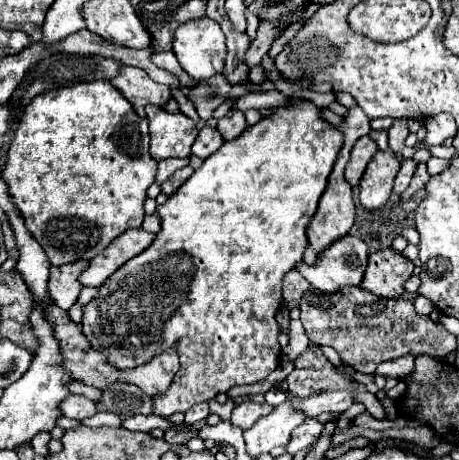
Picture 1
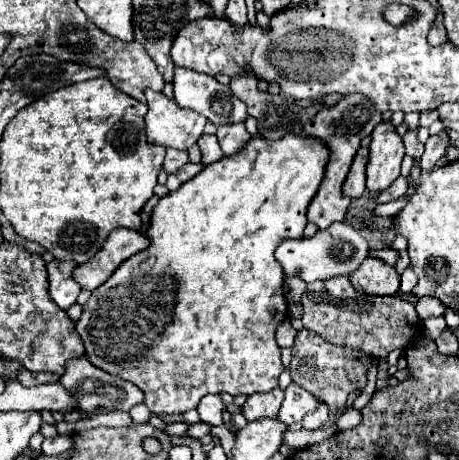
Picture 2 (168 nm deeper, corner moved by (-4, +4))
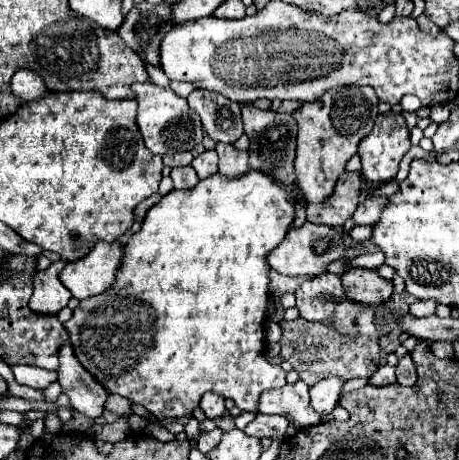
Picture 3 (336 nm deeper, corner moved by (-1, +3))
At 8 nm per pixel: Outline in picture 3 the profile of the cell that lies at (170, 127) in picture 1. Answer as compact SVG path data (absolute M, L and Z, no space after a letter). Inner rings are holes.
M133 83L135 99L139 103L137 127L145 139L145 147L155 155L175 155L191 151L203 139L203 125L195 109L187 105L187 99L179 97L171 87L157 87L153 83Z

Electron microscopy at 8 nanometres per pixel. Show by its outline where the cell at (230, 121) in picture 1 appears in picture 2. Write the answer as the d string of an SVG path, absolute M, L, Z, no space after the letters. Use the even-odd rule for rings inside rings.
M240 122L240 124L222 124L222 126L218 126L216 136L218 136L222 152L226 156L236 154L250 140L250 134L248 134L244 122Z

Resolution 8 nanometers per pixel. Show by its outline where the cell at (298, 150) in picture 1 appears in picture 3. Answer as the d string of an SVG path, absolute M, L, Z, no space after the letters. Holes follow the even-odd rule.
M249 171L245 177L239 177L239 179L227 179L227 177L221 177L221 173L215 173L213 177L199 181L191 189L171 191L169 195L165 195L155 207L149 209L149 213L141 225L141 231L129 237L125 249L123 249L121 265L115 275L115 283L105 293L83 299L79 303L79 307L73 311L73 317L65 323L69 341L75 349L79 363L95 377L97 383L101 383L107 389L107 393L117 393L117 395L129 399L131 403L143 405L157 419L191 415L191 411L199 405L203 393L207 393L207 391L219 393L223 397L231 397L241 411L257 413L259 395L265 389L285 385L285 371L279 365L267 363L263 357L267 297L269 297L269 267L265 265L265 257L269 251L273 251L281 243L281 239L289 231L289 227L293 225L293 209L295 209L293 201L289 201L285 197L285 193L281 193L281 189L277 189L277 185L273 185L273 181L269 181L269 177L265 177L263 173L253 173L253 171Z

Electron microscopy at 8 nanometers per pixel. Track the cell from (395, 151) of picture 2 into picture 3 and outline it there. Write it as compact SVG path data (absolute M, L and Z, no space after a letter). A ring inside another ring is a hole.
M393 111L379 115L373 131L361 141L357 151L363 177L375 185L391 181L409 147L411 141L405 117Z

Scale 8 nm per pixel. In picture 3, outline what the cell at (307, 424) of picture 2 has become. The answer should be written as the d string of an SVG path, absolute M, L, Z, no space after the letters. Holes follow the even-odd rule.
M327 377L327 379L319 381L317 385L313 385L309 391L313 409L321 415L329 415L337 405L343 385L345 385L345 381L341 377Z

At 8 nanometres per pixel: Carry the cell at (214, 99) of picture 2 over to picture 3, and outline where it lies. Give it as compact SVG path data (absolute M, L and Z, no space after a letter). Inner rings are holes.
M195 89L187 101L199 113L207 135L215 143L235 143L243 135L241 105L227 101L219 93L205 93L199 89Z

